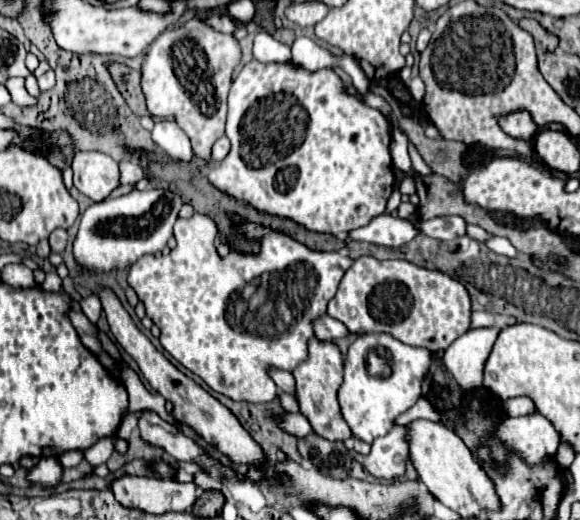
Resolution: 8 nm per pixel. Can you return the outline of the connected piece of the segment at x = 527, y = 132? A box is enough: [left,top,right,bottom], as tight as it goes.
[499,111,537,139]

